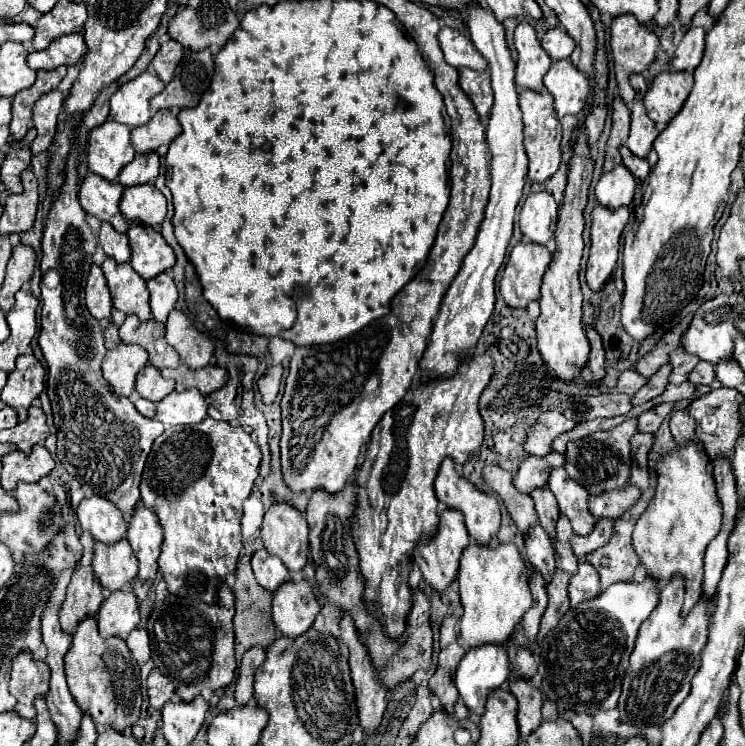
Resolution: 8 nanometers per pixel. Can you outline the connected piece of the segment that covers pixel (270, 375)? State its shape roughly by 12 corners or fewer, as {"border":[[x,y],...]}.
{"border":[[269,367],[259,377],[265,403],[273,403],[279,393],[283,367]]}

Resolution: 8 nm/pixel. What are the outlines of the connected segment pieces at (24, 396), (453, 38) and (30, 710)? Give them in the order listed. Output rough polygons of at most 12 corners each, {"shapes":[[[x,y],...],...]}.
{"shapes":[[[23,353],[1,393],[19,421],[43,391],[45,369]],[[443,27],[445,61],[457,69],[487,69],[487,61],[461,31]],[[23,651],[13,659],[15,713],[35,719],[35,697],[49,691],[50,669]]]}

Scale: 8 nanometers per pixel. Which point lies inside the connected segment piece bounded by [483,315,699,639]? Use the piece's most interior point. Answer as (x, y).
(601, 461)

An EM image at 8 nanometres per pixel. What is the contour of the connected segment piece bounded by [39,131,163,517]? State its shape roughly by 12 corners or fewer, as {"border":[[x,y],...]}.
{"border":[[77,135],[47,217],[39,347],[57,459],[131,517],[163,423],[101,375]]}

